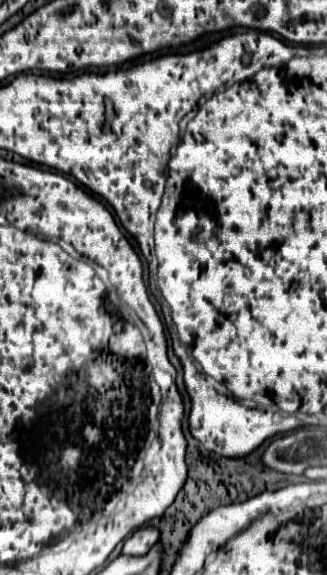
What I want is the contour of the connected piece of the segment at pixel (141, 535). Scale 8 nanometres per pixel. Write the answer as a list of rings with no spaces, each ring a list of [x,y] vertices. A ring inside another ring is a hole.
[[[137,529],[123,545],[123,555],[129,555],[129,557],[141,557],[145,555],[159,539],[159,531],[157,529]]]

